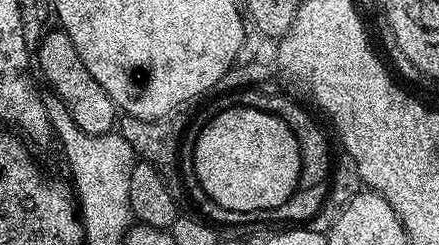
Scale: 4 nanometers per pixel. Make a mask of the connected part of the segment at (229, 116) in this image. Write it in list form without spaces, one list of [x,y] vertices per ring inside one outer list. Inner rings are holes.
[[[229,105],[198,133],[193,147],[193,171],[197,174],[196,186],[202,187],[205,197],[214,199],[225,211],[273,213],[300,184],[299,141],[278,115]]]

